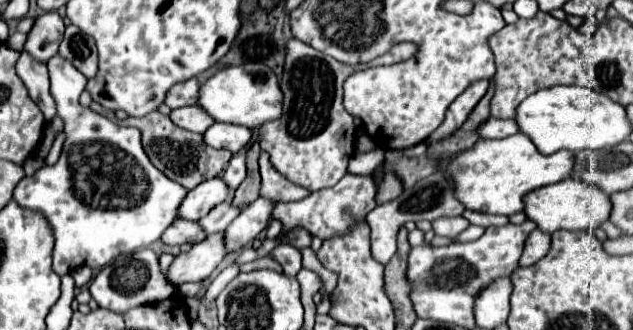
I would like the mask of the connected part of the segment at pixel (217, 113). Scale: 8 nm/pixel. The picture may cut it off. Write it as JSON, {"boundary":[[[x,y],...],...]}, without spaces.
{"boundary":[[[250,61],[238,67],[226,67],[218,71],[214,77],[210,77],[200,87],[198,105],[204,107],[216,121],[254,129],[282,117],[282,89],[276,73],[266,63]]]}

